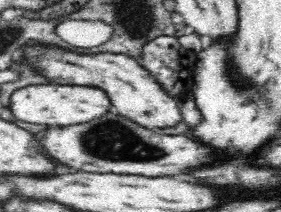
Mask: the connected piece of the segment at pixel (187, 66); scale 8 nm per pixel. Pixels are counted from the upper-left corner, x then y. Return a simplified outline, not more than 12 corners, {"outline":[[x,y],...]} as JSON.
{"outline":[[161,36],[143,48],[141,66],[183,102],[197,52]]}

